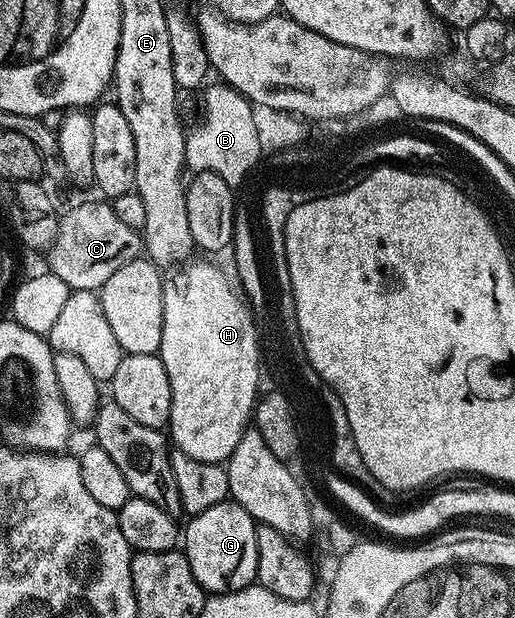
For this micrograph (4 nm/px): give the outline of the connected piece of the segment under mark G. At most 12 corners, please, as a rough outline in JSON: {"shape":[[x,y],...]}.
{"shape":[[228,500],[181,534],[211,594],[256,581],[257,523]]}

